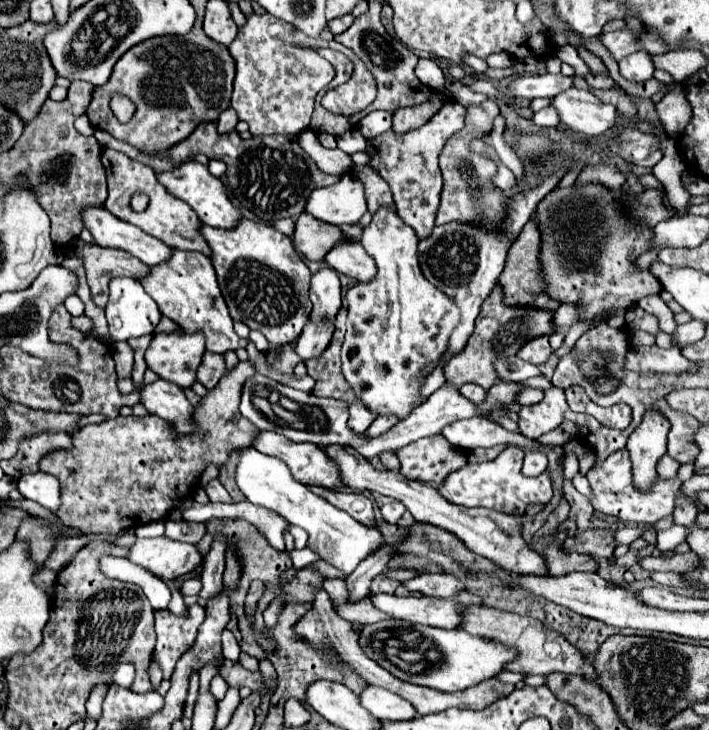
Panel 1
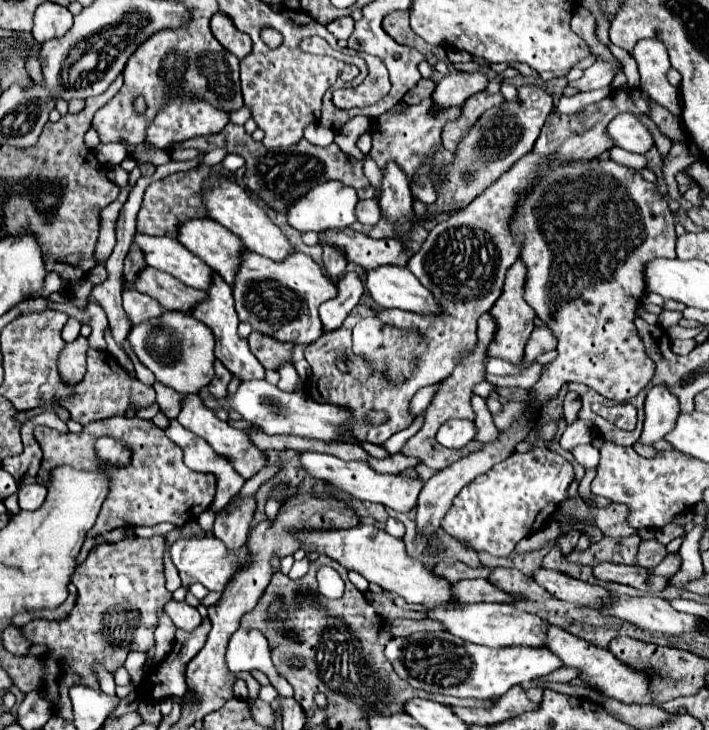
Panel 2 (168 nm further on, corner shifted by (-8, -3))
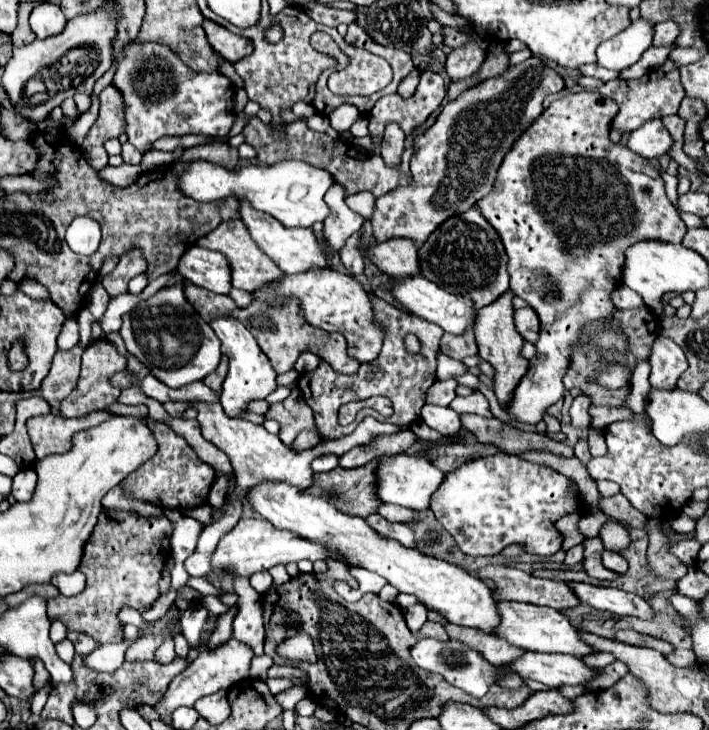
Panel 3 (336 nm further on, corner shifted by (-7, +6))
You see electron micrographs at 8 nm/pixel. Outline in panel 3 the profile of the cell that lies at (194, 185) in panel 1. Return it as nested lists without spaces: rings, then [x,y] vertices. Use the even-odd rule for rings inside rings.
[[[238,201],[238,213],[244,225],[248,227],[254,243],[284,271],[284,273],[302,273],[304,269],[310,267],[328,267],[328,257],[324,253],[324,247],[318,245],[312,229],[294,229],[294,227],[284,227],[280,221],[270,217],[270,213],[254,209],[248,201]]]

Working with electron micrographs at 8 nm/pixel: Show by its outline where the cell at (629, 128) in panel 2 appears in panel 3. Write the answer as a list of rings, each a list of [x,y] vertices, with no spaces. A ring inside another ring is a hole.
[[[650,119],[628,135],[626,145],[642,157],[660,157],[670,149],[672,137],[660,119]]]

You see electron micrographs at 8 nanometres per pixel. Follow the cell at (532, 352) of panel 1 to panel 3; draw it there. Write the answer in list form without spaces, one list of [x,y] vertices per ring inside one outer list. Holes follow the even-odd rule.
[[[530,307],[518,309],[516,311],[516,317],[514,317],[514,323],[516,323],[516,329],[518,329],[518,333],[522,335],[524,341],[530,341],[530,343],[536,343],[538,341],[540,321],[538,321],[536,313]]]

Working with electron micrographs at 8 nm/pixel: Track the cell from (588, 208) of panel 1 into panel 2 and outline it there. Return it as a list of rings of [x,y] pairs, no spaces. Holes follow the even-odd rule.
[[[595,158],[589,162],[569,162],[567,166],[555,166],[551,174],[541,178],[541,182],[537,182],[537,186],[533,186],[533,190],[529,190],[521,202],[517,202],[511,230],[521,244],[519,258],[527,268],[525,302],[529,302],[537,318],[541,318],[557,338],[557,358],[543,368],[539,382],[529,388],[529,396],[525,400],[525,404],[529,404],[529,414],[525,414],[525,418],[521,418],[513,430],[501,432],[497,442],[485,444],[481,450],[471,452],[445,470],[439,470],[425,482],[417,502],[417,524],[419,532],[423,534],[433,534],[441,526],[443,516],[463,486],[473,482],[473,478],[489,472],[497,462],[509,458],[515,452],[515,446],[531,434],[533,418],[541,418],[543,406],[557,398],[561,386],[579,382],[613,402],[627,402],[649,384],[655,372],[655,366],[645,354],[645,346],[633,324],[635,308],[641,304],[645,294],[645,266],[655,258],[675,258],[675,220],[667,200],[661,196],[655,184],[643,180],[637,170],[621,166],[613,160]]]

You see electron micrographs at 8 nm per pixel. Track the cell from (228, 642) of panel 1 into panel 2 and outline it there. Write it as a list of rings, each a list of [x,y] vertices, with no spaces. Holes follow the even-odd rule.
[[[239,628],[231,640],[229,640],[229,650],[227,650],[227,666],[233,670],[233,674],[239,672],[251,672],[251,670],[261,670],[277,688],[277,692],[285,698],[293,698],[293,686],[281,678],[271,662],[267,638],[259,630],[247,630]]]

